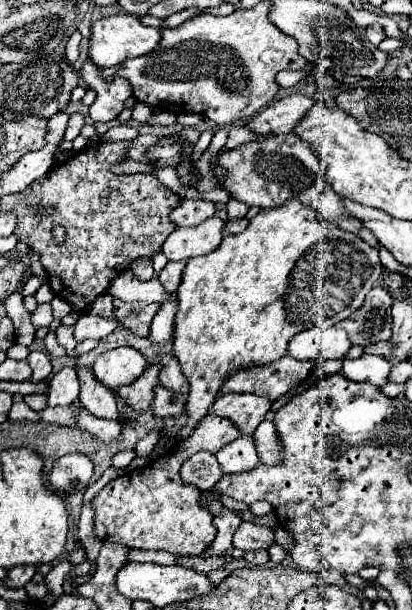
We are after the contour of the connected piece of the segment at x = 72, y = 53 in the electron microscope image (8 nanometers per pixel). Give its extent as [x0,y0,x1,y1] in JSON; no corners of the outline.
[65,31,81,65]

